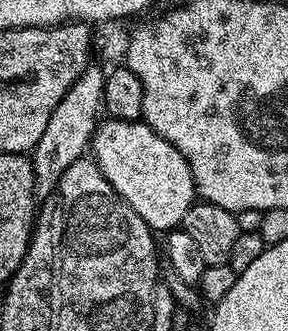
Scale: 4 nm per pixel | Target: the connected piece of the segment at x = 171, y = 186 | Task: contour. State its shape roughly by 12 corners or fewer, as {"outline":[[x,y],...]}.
{"outline":[[106,118],[91,155],[155,233],[198,198],[191,165],[143,121]]}

